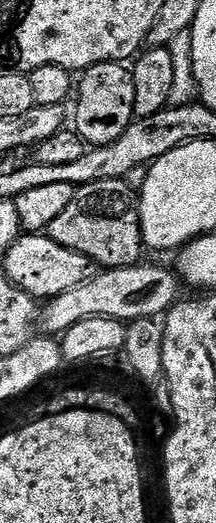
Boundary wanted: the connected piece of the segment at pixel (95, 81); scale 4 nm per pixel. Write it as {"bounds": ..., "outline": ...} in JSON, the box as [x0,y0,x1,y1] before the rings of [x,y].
{"bounds":[71,62,135,146],"outline":[[[103,62],[85,69],[80,73],[79,79],[75,84],[75,101],[73,112],[71,108],[72,127],[84,138],[86,145],[96,146],[99,144],[110,144],[115,142],[127,130],[127,126],[133,123],[135,117],[135,82],[133,73],[124,63],[121,62]]]}

